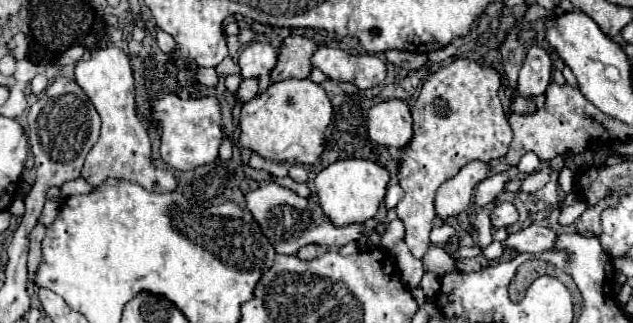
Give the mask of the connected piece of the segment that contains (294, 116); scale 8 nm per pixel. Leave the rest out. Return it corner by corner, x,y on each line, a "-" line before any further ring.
284,79
242,105
240,147
264,159
280,163
312,165
322,155
324,131
332,119
332,105
326,91
310,79

